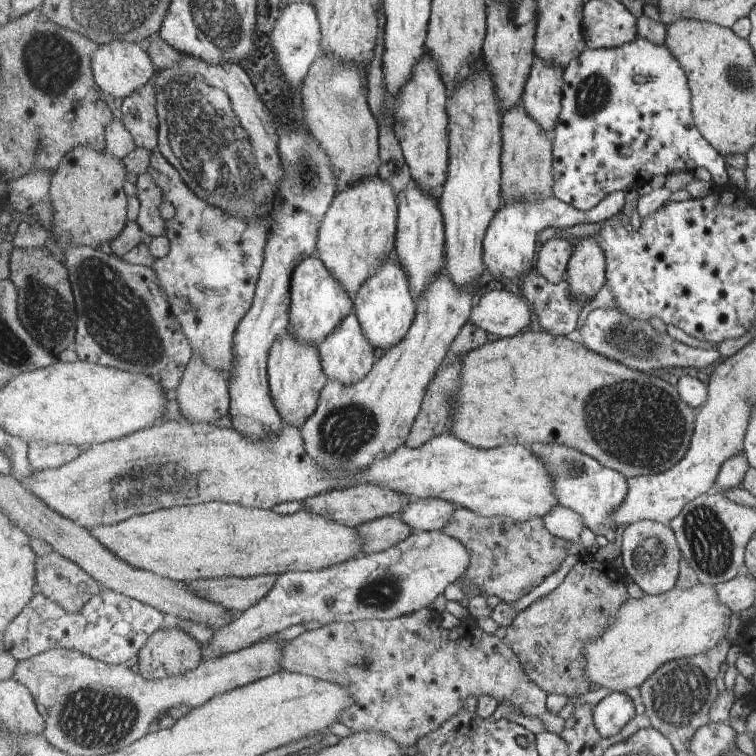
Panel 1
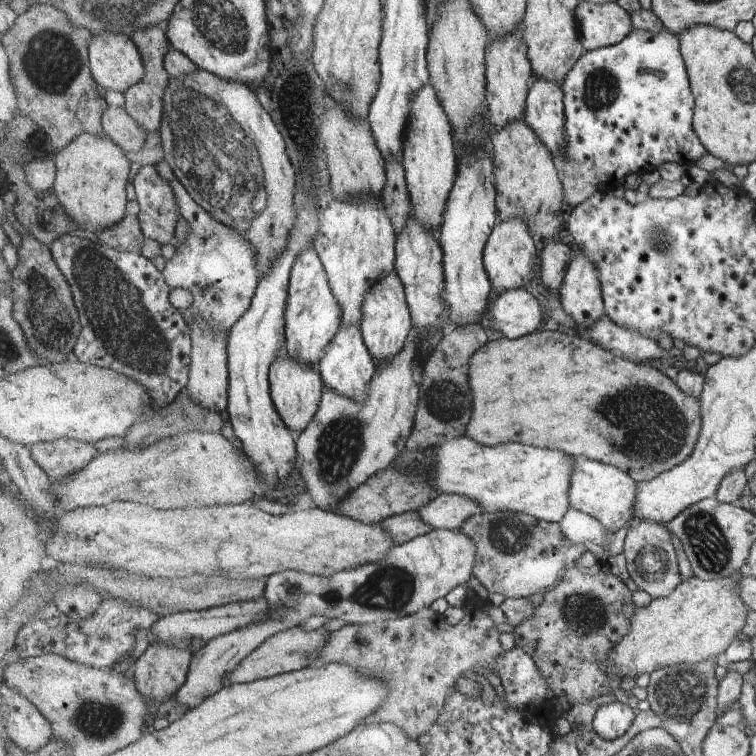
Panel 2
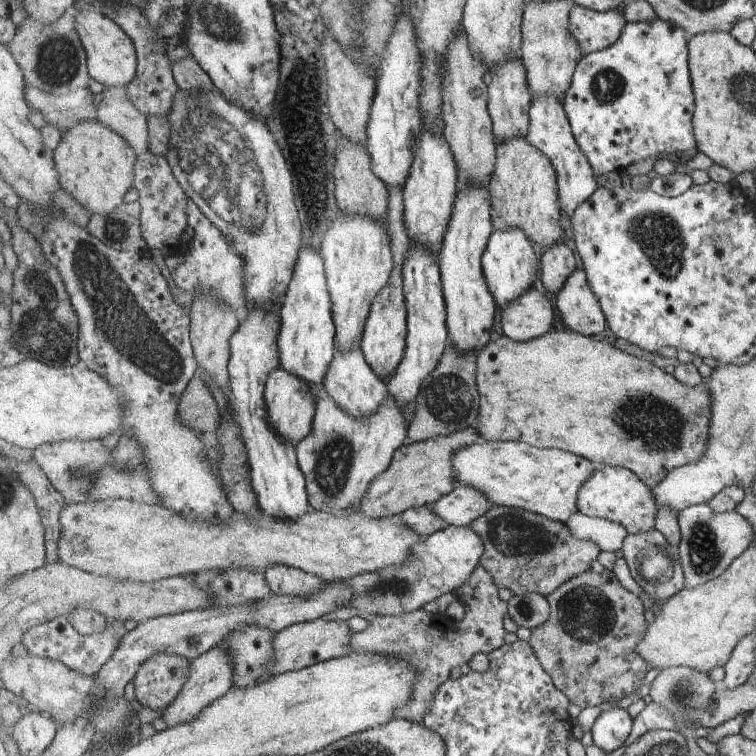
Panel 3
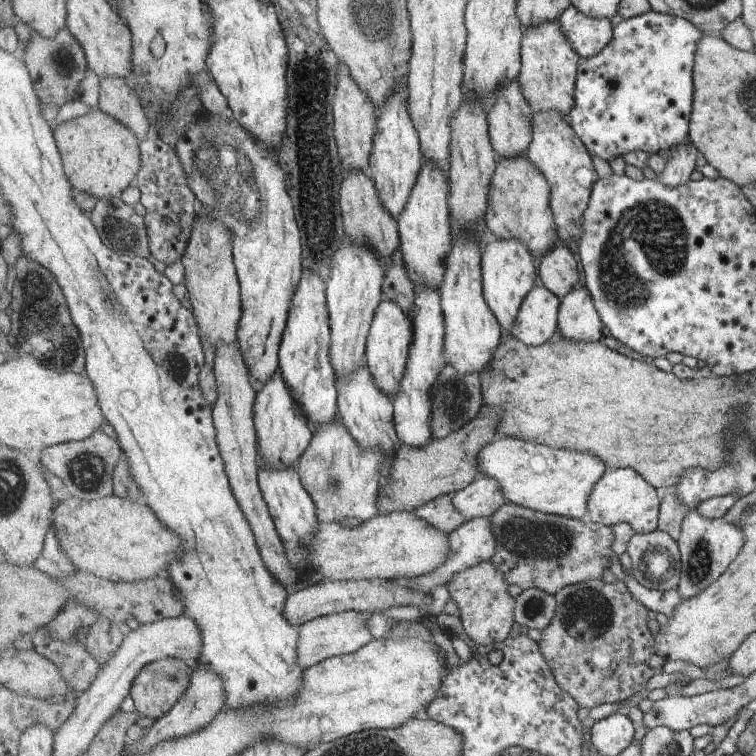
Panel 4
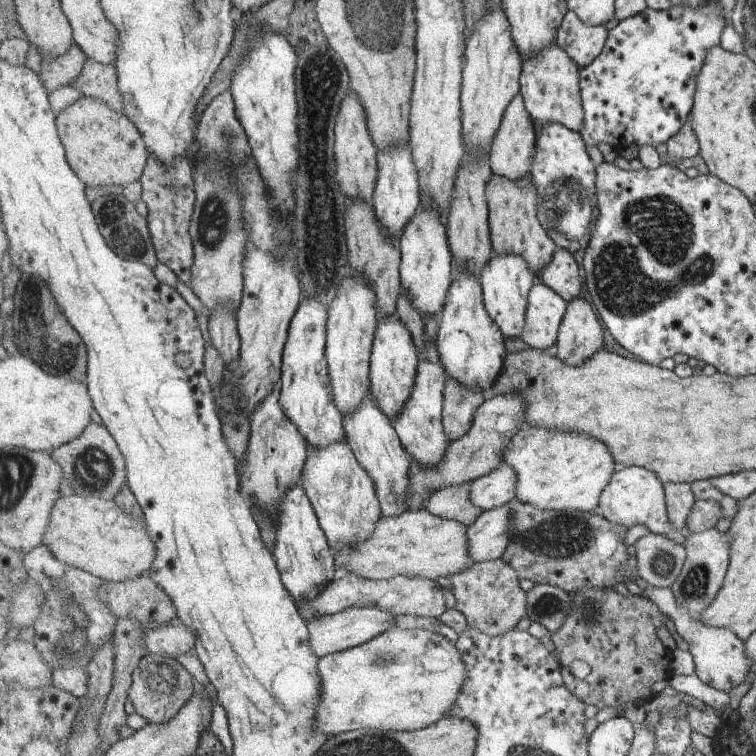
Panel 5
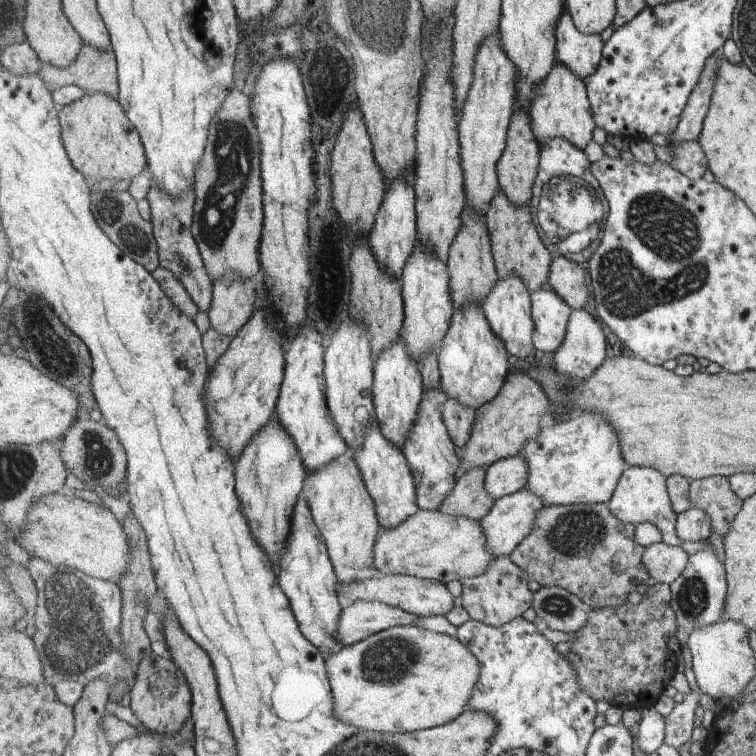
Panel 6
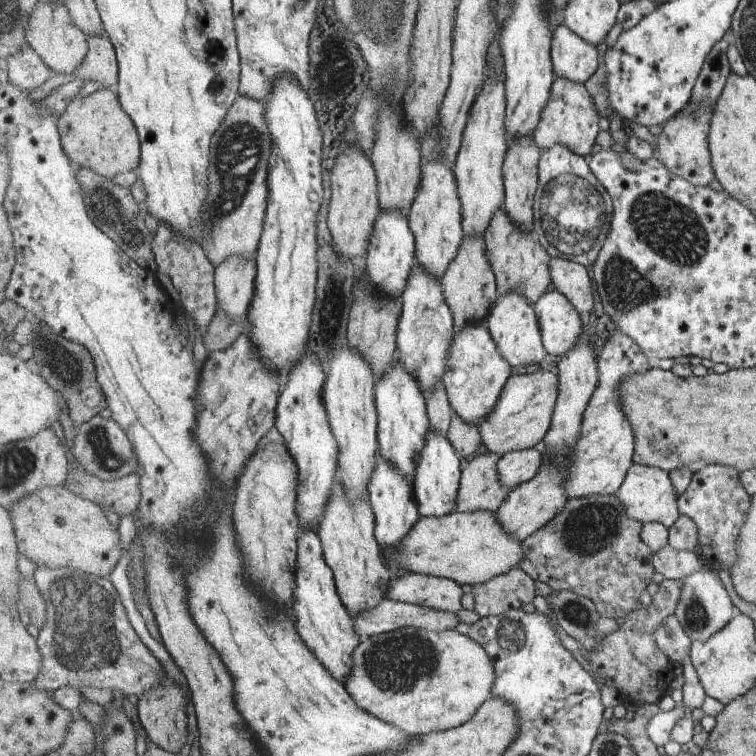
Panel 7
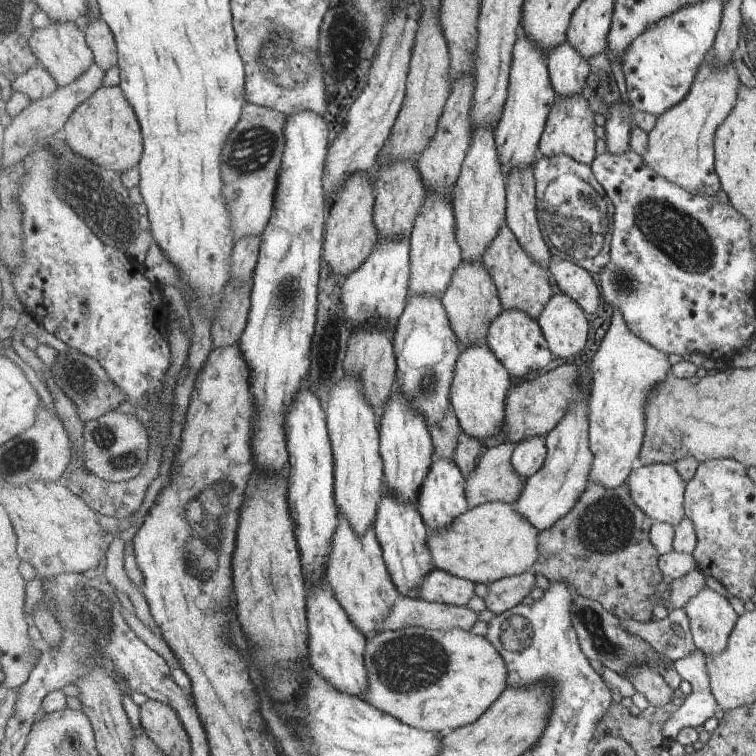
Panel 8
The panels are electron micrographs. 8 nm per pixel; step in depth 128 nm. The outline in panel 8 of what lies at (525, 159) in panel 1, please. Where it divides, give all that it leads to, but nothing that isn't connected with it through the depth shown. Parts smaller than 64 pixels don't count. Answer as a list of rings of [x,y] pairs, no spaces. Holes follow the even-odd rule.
[[[508,224],[501,226],[497,238],[491,242],[482,261],[493,276],[493,282],[497,286],[497,294],[499,294],[504,310],[523,310],[531,318],[539,320],[549,301],[553,298],[550,272],[547,272],[543,266],[539,266],[525,252],[525,247],[521,246],[517,235]]]

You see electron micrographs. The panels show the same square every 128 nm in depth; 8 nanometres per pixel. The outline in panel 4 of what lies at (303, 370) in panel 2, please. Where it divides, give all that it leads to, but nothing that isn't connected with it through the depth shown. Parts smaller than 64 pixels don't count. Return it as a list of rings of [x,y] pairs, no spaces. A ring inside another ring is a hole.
[[[281,369],[267,382],[259,387],[254,403],[254,422],[256,423],[257,446],[260,470],[289,470],[297,468],[301,456],[313,440],[314,430],[308,423],[301,406],[289,392],[289,386],[281,374]]]

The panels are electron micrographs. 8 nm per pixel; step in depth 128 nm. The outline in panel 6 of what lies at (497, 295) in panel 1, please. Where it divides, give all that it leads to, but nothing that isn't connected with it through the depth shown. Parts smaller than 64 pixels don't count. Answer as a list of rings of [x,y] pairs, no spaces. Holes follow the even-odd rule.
[[[539,288],[532,293],[532,312],[535,322],[535,346],[539,353],[551,352],[554,355],[561,350],[565,344],[565,336],[570,336],[572,306],[569,306],[565,299],[554,289]]]

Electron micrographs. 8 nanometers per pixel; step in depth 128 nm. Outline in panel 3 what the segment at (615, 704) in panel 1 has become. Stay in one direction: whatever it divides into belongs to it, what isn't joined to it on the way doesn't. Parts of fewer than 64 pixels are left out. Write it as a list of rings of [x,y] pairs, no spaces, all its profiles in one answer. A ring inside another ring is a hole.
[[[625,708],[607,710],[593,725],[591,730],[593,743],[605,753],[615,752],[629,742],[633,725],[634,719]]]

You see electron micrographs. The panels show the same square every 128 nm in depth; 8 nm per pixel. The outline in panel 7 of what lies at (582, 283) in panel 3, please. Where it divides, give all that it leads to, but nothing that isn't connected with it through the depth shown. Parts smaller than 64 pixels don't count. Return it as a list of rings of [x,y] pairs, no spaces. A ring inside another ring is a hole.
[[[583,335],[577,346],[564,354],[558,362],[561,394],[557,401],[552,428],[549,429],[541,445],[544,458],[540,470],[531,480],[513,489],[497,512],[501,526],[511,536],[521,541],[548,525],[568,505],[569,498],[565,490],[565,482],[569,478],[567,468],[571,466],[571,454],[577,450],[577,444],[581,440],[585,411],[600,384],[598,356],[599,354],[595,354],[595,348],[591,348],[589,338]]]

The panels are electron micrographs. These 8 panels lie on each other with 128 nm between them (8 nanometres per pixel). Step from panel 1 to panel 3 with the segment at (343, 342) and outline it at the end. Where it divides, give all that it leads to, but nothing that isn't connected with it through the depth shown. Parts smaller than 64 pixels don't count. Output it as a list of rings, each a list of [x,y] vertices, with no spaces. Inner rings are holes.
[[[361,347],[349,352],[336,350],[336,357],[331,362],[329,374],[325,376],[325,389],[344,413],[355,418],[373,416],[379,410],[379,406],[385,404],[390,393],[388,383],[375,374]]]

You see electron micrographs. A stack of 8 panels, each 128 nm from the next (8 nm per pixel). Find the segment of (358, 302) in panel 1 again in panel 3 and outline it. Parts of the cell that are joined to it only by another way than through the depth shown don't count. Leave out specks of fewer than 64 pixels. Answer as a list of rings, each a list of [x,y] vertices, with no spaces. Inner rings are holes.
[[[387,285],[373,302],[368,325],[360,347],[375,374],[388,381],[403,361],[408,341],[408,306],[404,289]]]

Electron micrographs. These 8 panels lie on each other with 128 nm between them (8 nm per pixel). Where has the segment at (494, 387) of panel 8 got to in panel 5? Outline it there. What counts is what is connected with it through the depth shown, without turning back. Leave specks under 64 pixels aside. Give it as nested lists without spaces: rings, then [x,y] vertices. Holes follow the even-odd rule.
[[[471,272],[455,273],[445,310],[439,316],[437,341],[441,364],[449,377],[461,382],[473,392],[492,395],[493,386],[504,369],[507,348],[501,327],[493,320],[485,306],[480,279]]]

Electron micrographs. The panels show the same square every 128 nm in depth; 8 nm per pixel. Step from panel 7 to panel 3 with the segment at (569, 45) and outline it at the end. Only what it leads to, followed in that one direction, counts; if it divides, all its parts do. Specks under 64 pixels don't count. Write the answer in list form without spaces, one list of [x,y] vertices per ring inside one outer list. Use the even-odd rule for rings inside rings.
[[[573,4],[569,16],[571,34],[582,44],[584,54],[605,50],[620,40],[628,22],[617,10],[599,12]]]

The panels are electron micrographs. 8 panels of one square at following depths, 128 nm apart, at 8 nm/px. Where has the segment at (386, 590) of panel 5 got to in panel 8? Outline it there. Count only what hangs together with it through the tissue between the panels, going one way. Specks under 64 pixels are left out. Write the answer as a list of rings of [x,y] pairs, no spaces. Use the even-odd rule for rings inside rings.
[[[435,569],[421,584],[419,599],[451,606],[467,606],[475,595],[475,582],[459,578],[447,570]]]

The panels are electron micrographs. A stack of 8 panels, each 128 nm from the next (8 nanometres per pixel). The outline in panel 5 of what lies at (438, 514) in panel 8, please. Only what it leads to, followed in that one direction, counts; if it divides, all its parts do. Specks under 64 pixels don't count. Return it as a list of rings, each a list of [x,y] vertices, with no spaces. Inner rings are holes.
[[[439,317],[431,318],[429,322],[426,322],[427,346],[425,348],[427,350],[420,352],[417,386],[415,386],[413,396],[407,402],[405,410],[401,412],[401,416],[393,421],[405,450],[412,456],[413,461],[419,462],[419,466],[437,466],[445,458],[445,454],[449,450],[449,444],[451,444],[442,422],[445,389],[447,388],[446,384],[449,376],[445,367],[441,364],[441,355],[435,345],[439,328]]]

